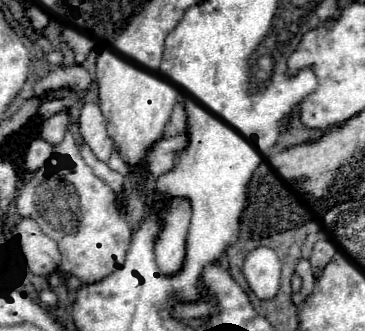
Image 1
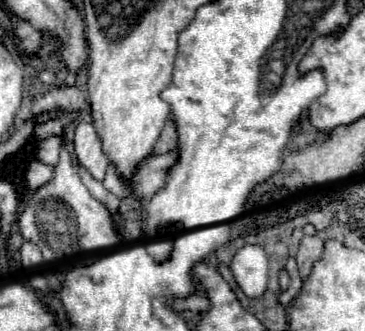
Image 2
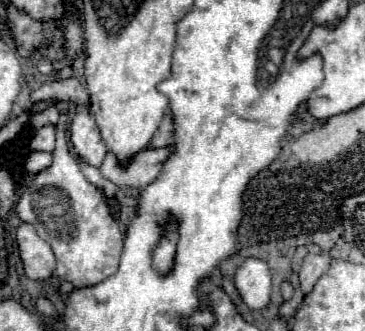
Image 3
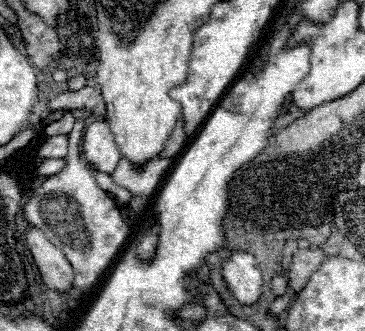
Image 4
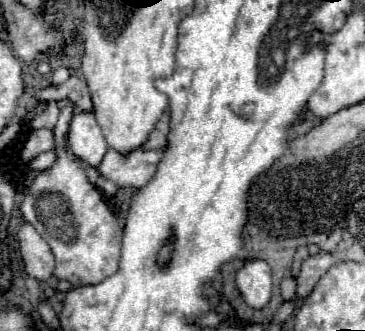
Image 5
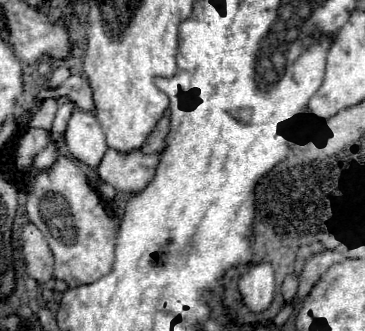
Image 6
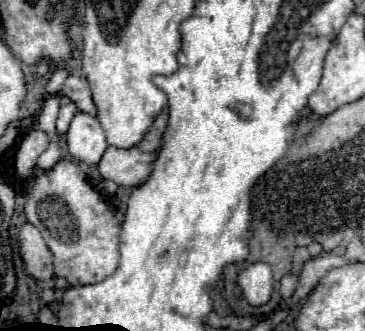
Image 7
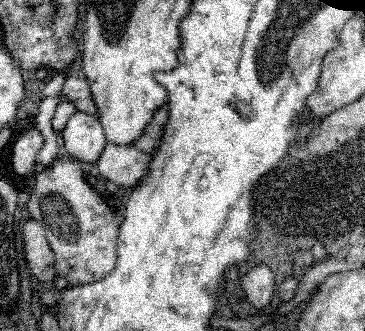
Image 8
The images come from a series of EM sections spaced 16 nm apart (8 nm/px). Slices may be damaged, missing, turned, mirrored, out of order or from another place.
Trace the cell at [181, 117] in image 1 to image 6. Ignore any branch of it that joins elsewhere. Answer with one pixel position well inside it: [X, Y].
[156, 143]

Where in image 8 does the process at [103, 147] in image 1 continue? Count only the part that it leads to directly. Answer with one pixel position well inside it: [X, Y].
[83, 138]

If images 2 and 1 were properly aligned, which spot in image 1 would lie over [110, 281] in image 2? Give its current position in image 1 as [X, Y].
[119, 295]

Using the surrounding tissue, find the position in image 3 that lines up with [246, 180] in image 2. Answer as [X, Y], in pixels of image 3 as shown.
[244, 170]

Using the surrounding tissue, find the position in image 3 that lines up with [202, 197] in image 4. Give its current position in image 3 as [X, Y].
[219, 207]

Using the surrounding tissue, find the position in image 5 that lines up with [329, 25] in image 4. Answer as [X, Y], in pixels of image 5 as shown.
[340, 31]

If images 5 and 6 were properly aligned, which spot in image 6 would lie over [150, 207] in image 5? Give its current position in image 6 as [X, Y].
[147, 212]

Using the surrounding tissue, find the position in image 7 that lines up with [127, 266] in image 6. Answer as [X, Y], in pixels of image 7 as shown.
[134, 266]

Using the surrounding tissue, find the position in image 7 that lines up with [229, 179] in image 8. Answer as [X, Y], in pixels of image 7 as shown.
[229, 181]

